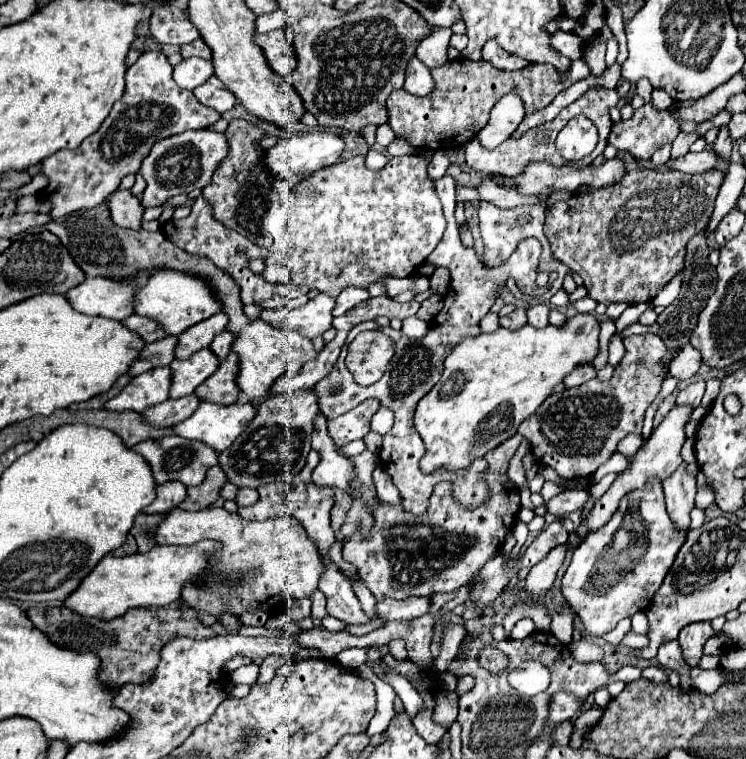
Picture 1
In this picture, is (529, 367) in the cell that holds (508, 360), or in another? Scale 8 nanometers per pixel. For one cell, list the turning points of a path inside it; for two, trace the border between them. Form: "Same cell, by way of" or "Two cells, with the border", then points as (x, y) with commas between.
Same cell, by way of (519, 362)

